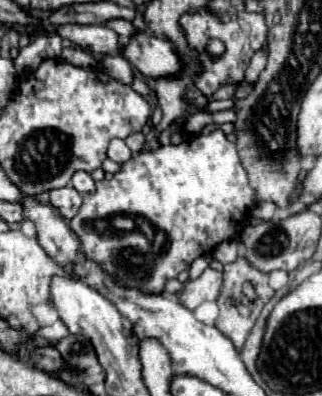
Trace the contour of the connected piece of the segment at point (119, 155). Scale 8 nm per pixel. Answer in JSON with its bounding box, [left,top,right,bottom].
[107,138,131,164]

